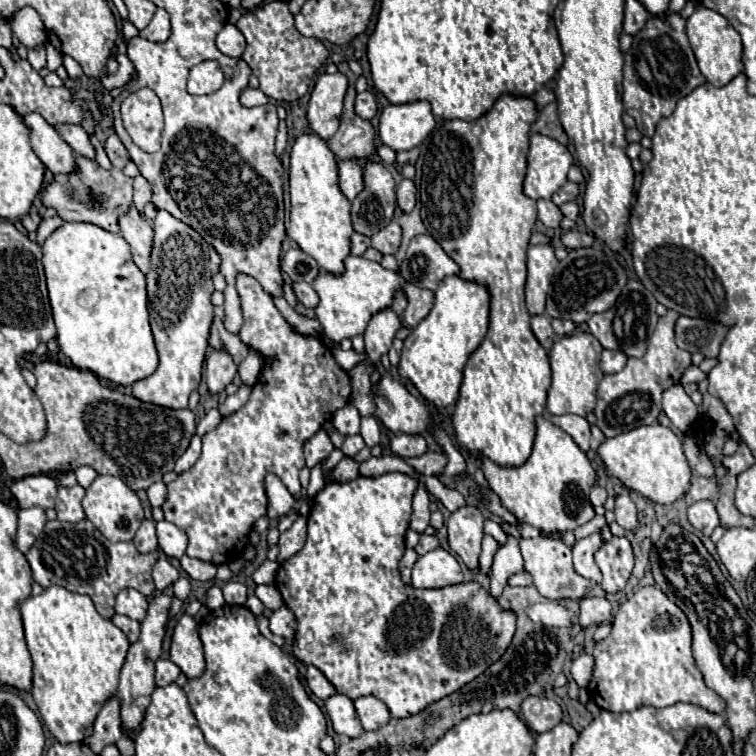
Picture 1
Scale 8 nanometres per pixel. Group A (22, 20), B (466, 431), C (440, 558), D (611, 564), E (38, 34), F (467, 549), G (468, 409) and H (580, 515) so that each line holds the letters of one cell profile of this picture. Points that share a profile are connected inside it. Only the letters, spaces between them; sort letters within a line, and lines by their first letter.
A E
B G
C
D
F
H

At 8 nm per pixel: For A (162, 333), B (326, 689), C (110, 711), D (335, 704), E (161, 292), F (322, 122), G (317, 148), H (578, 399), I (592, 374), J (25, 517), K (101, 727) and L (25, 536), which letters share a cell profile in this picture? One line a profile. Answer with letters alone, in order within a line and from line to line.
A E
B
C K
D
F
G
H I
J L

